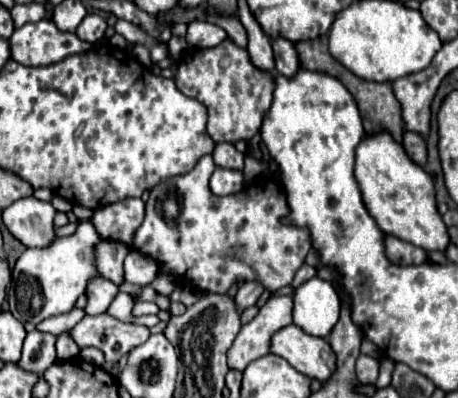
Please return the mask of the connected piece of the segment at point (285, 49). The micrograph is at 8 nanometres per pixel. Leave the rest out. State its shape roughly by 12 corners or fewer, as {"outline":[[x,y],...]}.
{"outline":[[274,37],[276,71],[286,77],[300,69],[294,43]]}

